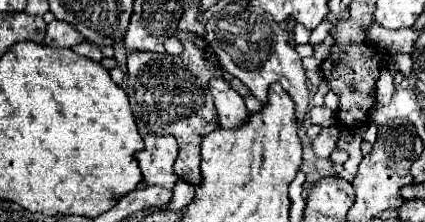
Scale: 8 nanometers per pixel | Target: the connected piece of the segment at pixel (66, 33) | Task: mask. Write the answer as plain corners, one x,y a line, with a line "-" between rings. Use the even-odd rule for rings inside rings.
58,19
48,23
46,37
44,37
44,43
48,47
74,47
74,45
78,45
82,41
84,41
84,37
70,23
58,21

